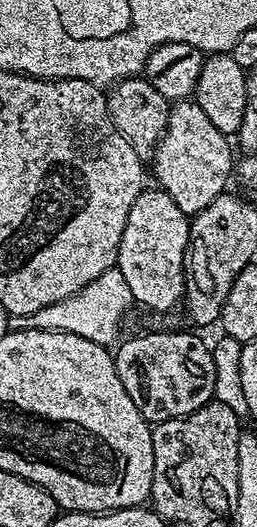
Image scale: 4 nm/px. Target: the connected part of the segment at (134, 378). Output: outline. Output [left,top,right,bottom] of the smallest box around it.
[113,331,215,425]

